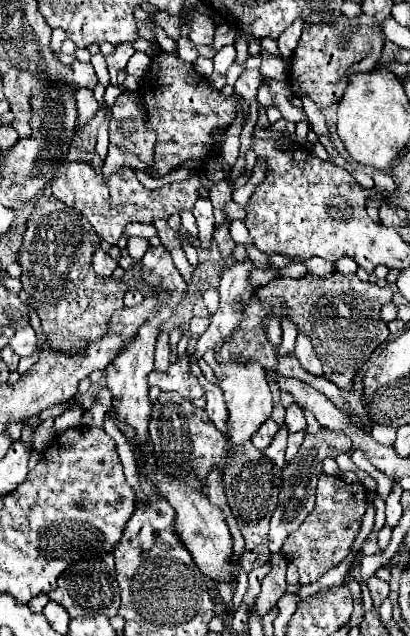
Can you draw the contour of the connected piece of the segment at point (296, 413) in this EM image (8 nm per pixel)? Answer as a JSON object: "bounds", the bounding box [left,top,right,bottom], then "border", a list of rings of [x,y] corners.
{"bounds":[285,403,307,433],"border":[[[293,403],[287,407],[287,417],[285,417],[285,425],[287,429],[293,433],[293,431],[305,431],[307,423],[305,423],[305,415],[303,415],[303,409]]]}

